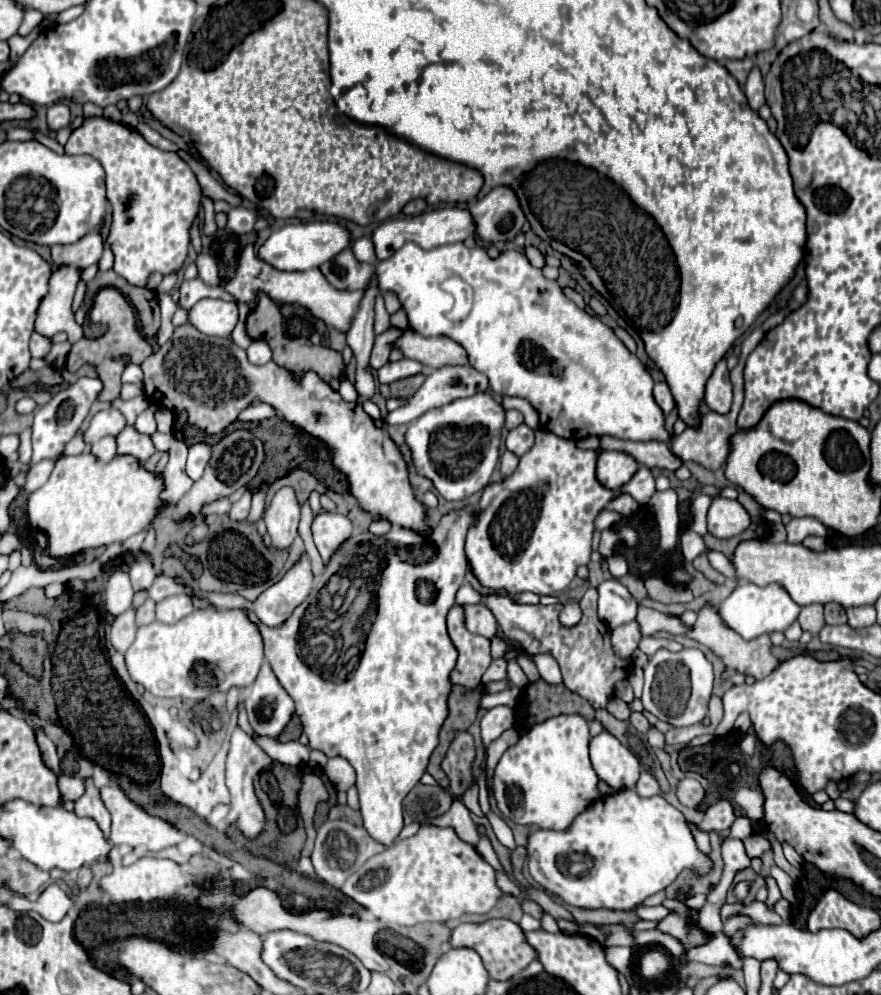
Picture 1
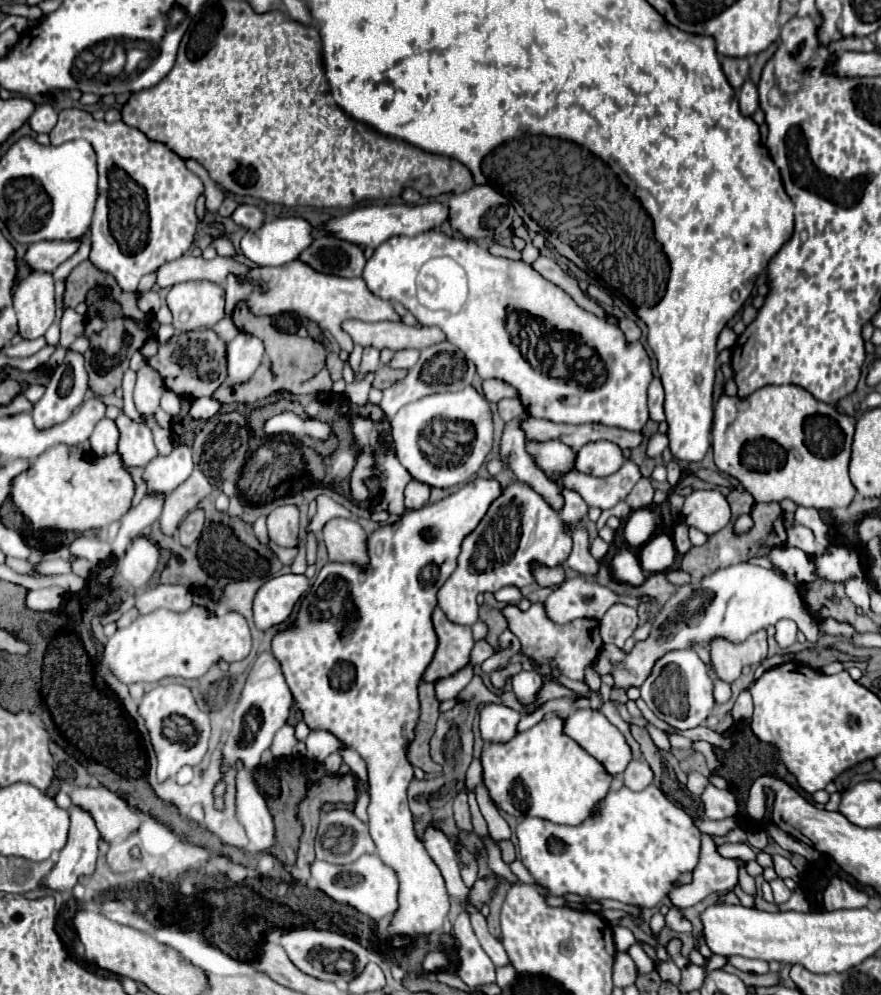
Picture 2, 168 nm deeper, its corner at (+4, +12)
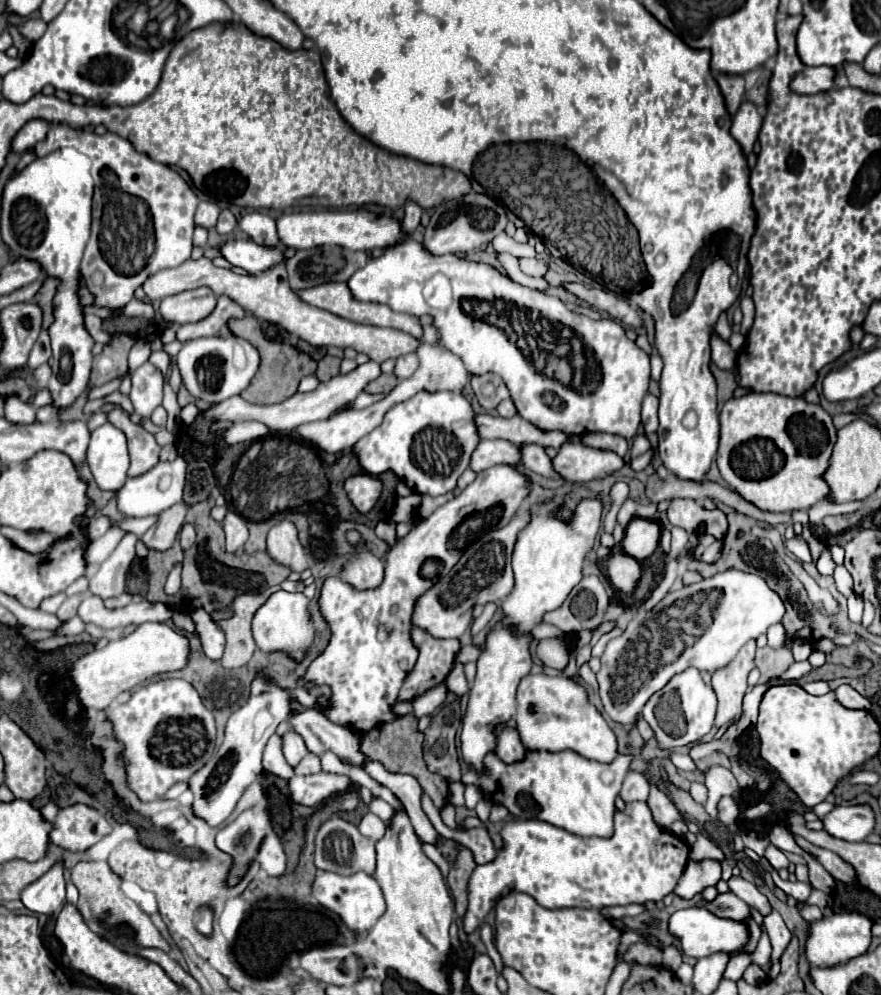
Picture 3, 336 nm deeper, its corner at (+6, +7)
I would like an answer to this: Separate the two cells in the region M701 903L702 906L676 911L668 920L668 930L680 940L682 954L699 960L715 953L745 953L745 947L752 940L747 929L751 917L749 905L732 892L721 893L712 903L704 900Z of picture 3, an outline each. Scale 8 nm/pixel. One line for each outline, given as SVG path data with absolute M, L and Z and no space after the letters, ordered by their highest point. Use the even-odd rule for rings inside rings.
M732 892L721 893L712 903L706 903L704 900L701 903L705 909L719 917L736 919L742 922L749 921L751 917L749 905L746 905L745 901L739 899Z
M703 906L690 907L676 911L669 918L668 930L680 940L680 950L685 957L692 957L697 960L702 957L710 957L715 953L745 953L745 947L750 944L749 923L737 921L711 913Z

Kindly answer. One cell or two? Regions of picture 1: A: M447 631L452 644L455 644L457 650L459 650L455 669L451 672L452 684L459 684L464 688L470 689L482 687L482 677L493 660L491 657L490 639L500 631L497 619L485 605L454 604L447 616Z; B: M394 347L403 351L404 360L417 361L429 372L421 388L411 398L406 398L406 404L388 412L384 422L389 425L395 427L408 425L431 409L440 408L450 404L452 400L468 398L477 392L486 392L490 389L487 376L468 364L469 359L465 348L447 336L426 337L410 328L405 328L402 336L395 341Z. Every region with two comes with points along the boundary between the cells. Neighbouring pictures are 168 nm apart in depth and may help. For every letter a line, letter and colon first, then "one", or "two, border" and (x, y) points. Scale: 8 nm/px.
A: two, border (463, 605), (464, 625), (473, 633), (490, 638)
B: two, border (467, 364), (448, 364), (429, 371)

